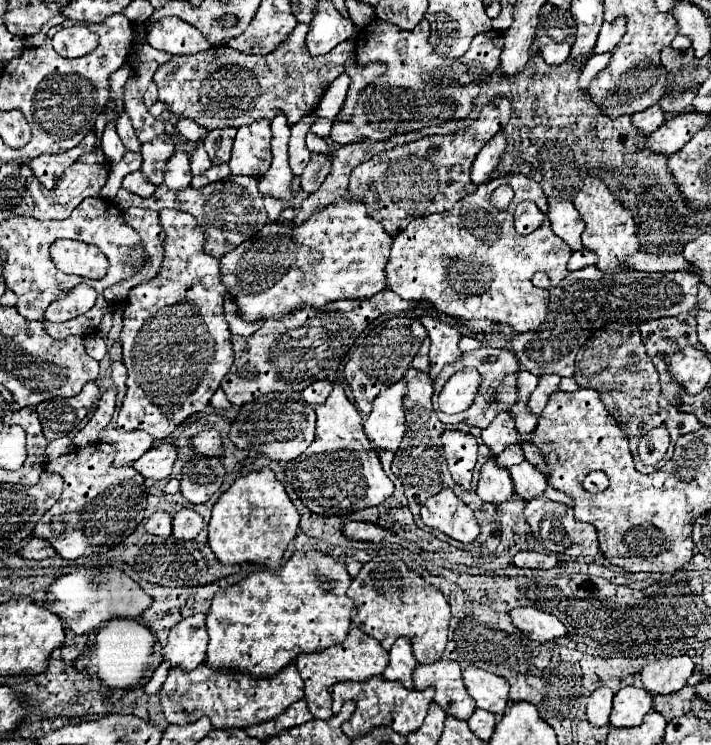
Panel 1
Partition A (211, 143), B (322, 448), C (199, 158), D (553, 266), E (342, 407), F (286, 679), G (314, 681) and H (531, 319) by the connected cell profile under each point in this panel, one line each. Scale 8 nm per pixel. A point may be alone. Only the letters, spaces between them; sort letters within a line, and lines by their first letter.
A
B E
C
D H
F
G

